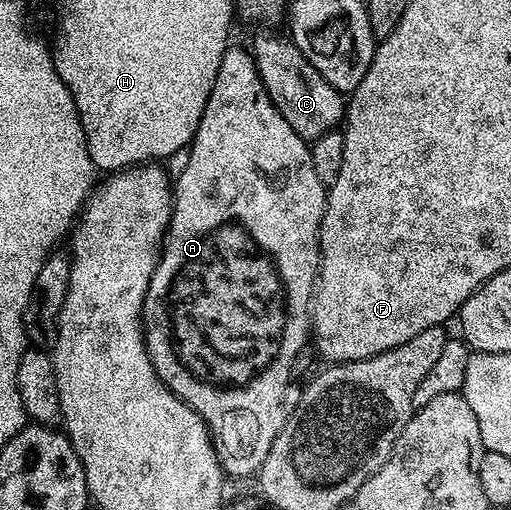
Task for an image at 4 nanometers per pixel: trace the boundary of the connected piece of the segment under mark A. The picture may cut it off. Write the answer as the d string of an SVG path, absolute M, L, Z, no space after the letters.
M230 47L222 55L222 67L218 67L218 75L214 79L214 87L210 91L196 139L186 156L188 162L180 178L174 181L172 214L168 231L164 235L164 247L144 296L144 342L150 363L165 387L178 395L178 399L185 401L206 423L208 434L212 436L212 445L216 448L216 457L220 460L220 468L229 478L248 477L251 473L253 476L292 414L292 368L296 365L296 356L303 351L304 344L310 341L310 306L316 288L316 276L320 273L320 224L324 218L326 187L318 175L314 175L309 142L303 141L274 107L270 95L264 90L256 61L247 48Z

